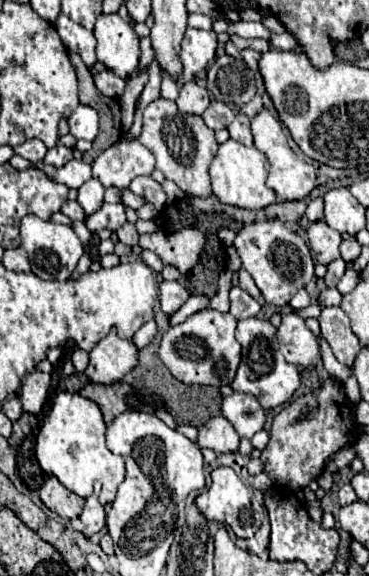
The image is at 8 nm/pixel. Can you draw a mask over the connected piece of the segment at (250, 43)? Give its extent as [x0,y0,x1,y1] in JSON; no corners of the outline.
[230,35,270,53]

